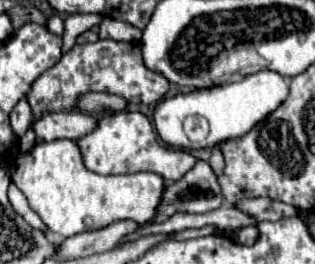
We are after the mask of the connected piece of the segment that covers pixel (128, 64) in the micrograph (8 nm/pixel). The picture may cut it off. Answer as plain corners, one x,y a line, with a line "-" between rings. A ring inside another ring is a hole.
99,39
95,43
75,45
67,51
57,65
47,69
27,93
27,99
33,109
33,123
39,121
47,113
71,113
77,109
79,97
89,91
103,91
125,97
129,103
157,103
169,89
169,81
149,71
143,65
141,47
137,43
119,43
113,39

